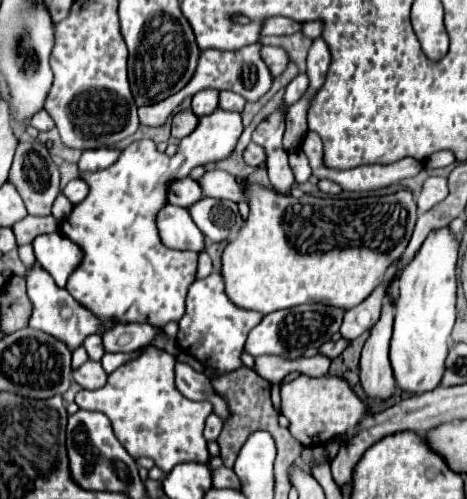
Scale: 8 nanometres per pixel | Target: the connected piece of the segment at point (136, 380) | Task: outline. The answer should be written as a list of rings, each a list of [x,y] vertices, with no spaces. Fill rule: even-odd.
[[[154,345],[144,347],[144,351],[120,365],[110,373],[108,383],[98,391],[80,391],[76,403],[86,411],[102,411],[114,427],[114,433],[122,447],[134,459],[150,457],[156,467],[170,473],[180,463],[208,463],[208,447],[202,435],[204,421],[212,413],[212,405],[206,401],[186,399],[174,385],[174,365],[176,357]],[[138,441],[136,447],[124,445]]]

